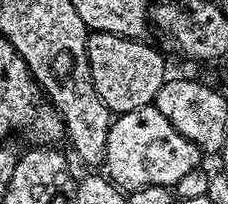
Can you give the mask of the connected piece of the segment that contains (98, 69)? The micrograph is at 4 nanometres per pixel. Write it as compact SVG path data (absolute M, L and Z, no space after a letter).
M91 32L87 38L89 70L93 74L93 86L101 94L101 102L112 114L141 110L141 106L155 103L157 90L168 79L167 64L155 48L143 44L142 39L118 36L108 32Z

